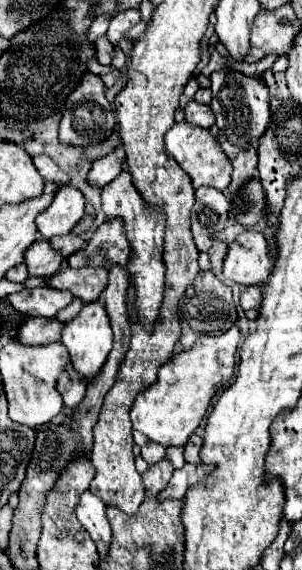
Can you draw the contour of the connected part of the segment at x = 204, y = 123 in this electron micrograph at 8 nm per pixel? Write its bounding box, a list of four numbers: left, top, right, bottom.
[185,101,215,127]

